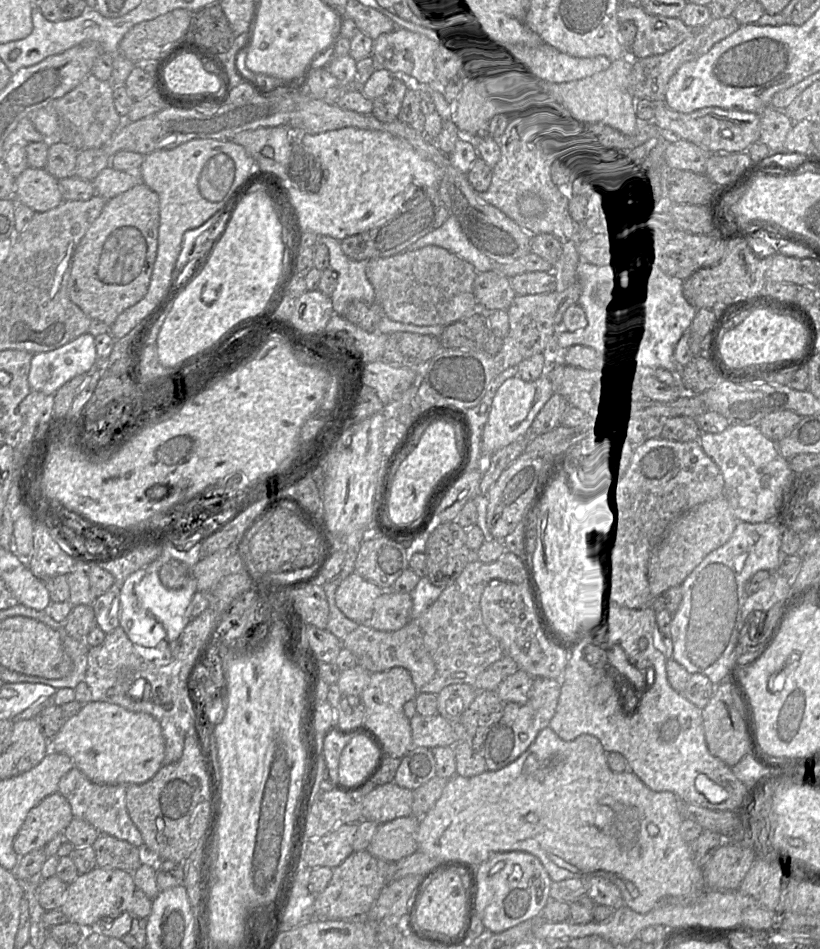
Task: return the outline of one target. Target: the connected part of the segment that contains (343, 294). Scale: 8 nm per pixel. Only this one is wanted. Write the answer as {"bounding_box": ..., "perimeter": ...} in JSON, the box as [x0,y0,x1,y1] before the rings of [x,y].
{"bounding_box":[317,236,376,316],"perimeter":[[[319,236],[317,243],[323,243],[327,246],[329,251],[329,267],[338,274],[336,287],[330,295],[334,313],[343,316],[346,305],[353,300],[376,302],[375,290],[366,274],[368,260],[353,260],[349,258],[342,250],[341,241],[334,237]]]}

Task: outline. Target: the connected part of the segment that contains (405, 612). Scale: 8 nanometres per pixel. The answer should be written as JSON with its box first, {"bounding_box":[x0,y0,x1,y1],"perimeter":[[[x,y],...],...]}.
{"bounding_box":[358,590,412,631],"perimeter":[[[387,590],[376,599],[371,618],[358,625],[366,625],[380,631],[395,631],[402,628],[410,621],[411,609],[412,599],[409,593],[398,593],[392,590]]]}

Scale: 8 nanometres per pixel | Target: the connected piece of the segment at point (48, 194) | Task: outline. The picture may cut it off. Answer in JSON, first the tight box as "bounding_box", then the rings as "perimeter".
{"bounding_box":[14,168,63,213],"perimeter":[[[26,168],[15,179],[14,200],[25,204],[35,213],[46,212],[63,202],[63,196],[59,186],[59,180],[52,176],[45,168]]]}

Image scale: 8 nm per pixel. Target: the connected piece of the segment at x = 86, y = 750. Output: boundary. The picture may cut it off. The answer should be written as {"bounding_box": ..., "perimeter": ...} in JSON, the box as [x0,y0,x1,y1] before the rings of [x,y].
{"bounding_box":[49,701,165,786],"perimeter":[[[90,701],[86,704],[83,704],[81,710],[76,715],[68,718],[60,730],[49,740],[49,746],[50,751],[68,755],[72,759],[75,767],[77,767],[92,782],[100,785],[120,784],[128,786],[143,784],[152,779],[154,775],[161,769],[165,755],[165,739],[163,736],[162,728],[160,723],[153,716],[147,713],[133,712],[119,705],[105,701]]]}

